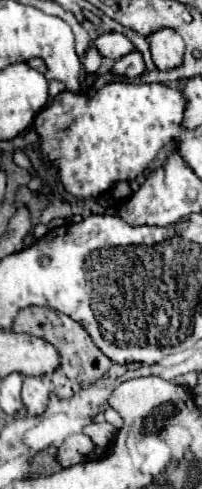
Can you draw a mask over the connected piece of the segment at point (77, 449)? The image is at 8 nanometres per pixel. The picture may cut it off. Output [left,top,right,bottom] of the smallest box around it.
[57,433,95,466]

